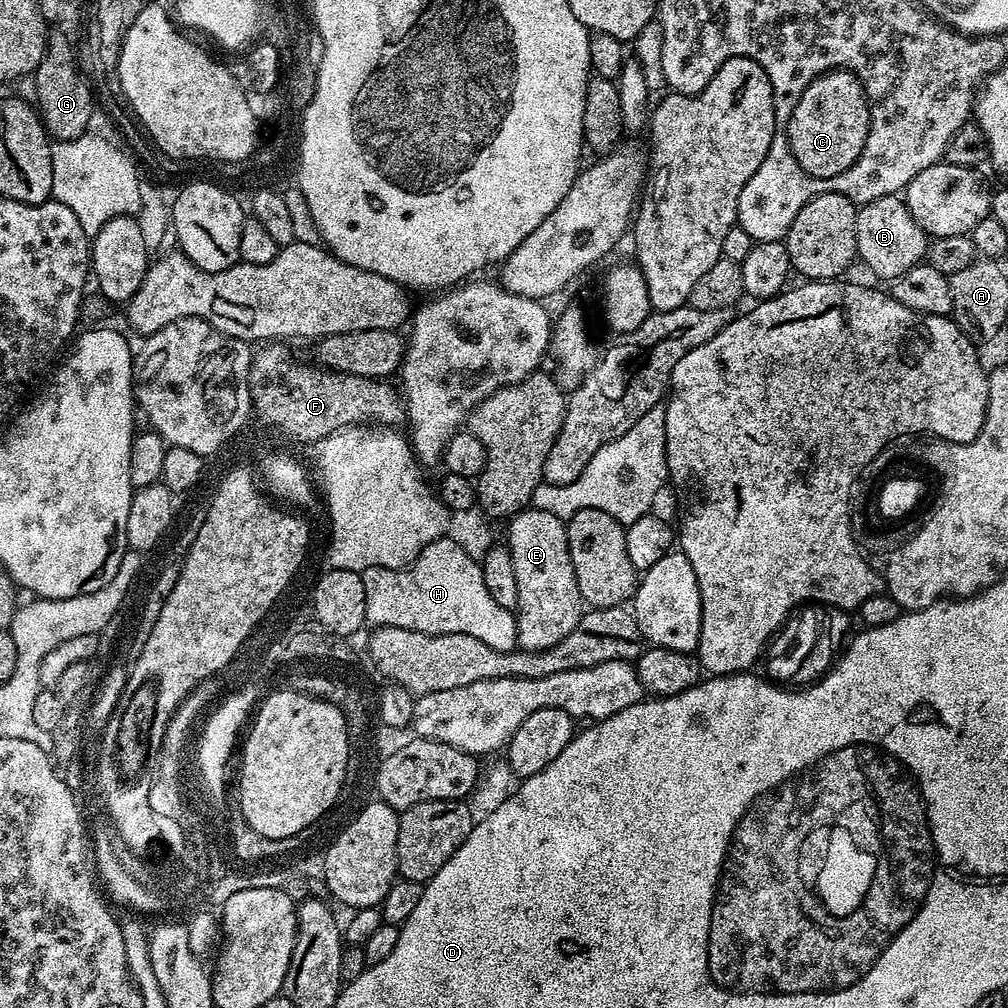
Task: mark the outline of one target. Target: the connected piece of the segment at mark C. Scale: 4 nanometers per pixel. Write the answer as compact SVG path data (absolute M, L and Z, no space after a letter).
M847 70L827 72L818 77L813 84L802 94L798 106L790 114L786 121L786 135L788 145L802 170L807 176L813 176L819 180L829 180L840 176L848 168L856 167L862 150L866 146L868 131L872 128L872 110L870 96L866 91L866 84L857 73Z

